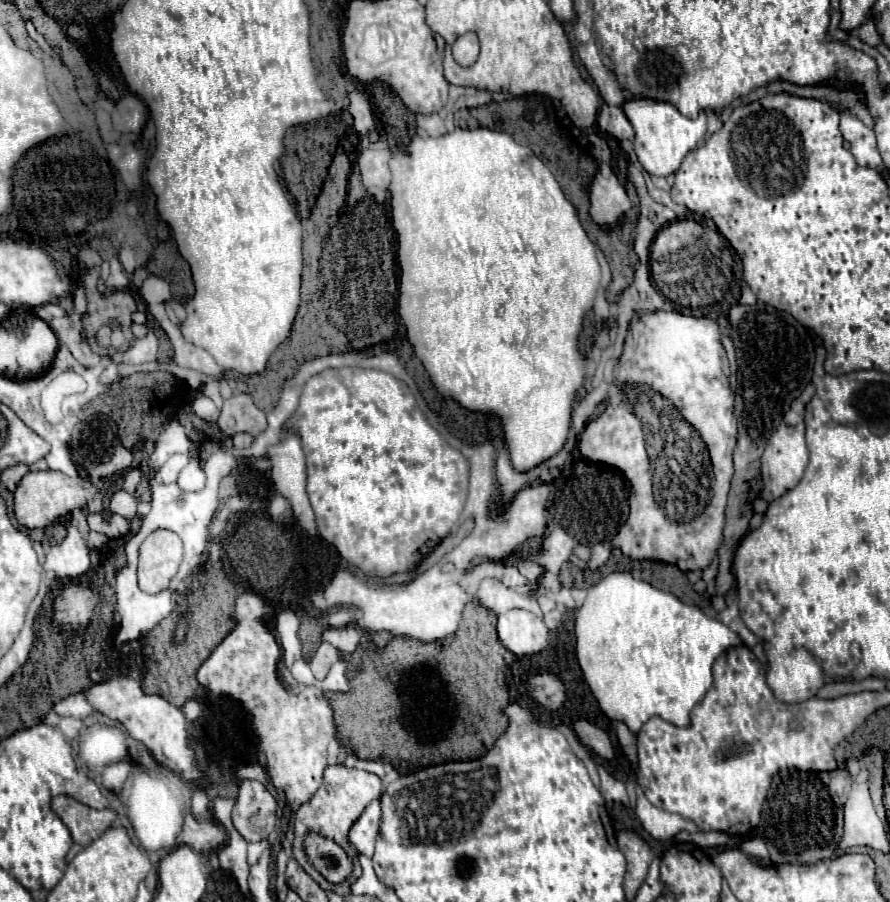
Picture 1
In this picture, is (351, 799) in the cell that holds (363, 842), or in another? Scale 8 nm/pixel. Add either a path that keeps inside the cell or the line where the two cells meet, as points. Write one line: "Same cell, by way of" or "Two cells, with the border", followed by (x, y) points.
Two cells, with the border (358, 855), (352, 843), (348, 841), (349, 830), (359, 819), (363, 810), (374, 799), (380, 799)

